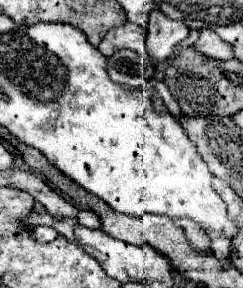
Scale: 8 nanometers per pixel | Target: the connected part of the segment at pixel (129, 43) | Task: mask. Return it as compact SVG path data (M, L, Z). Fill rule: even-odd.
M126 22L122 26L116 26L112 30L108 30L108 34L104 36L104 40L100 42L98 50L104 56L112 56L116 50L136 50L136 52L146 52L146 30L134 22Z

